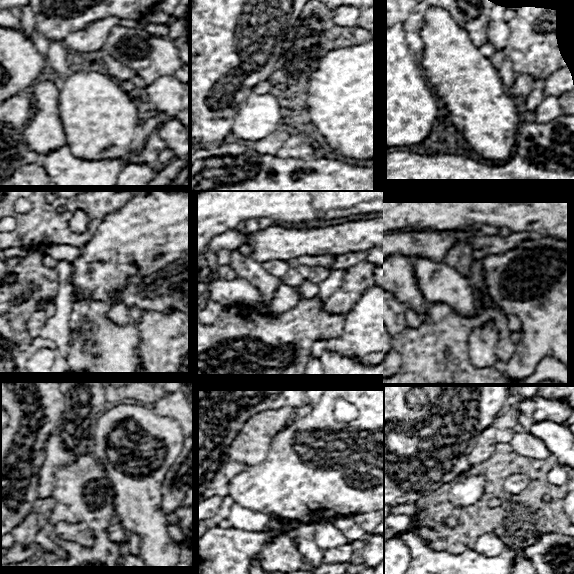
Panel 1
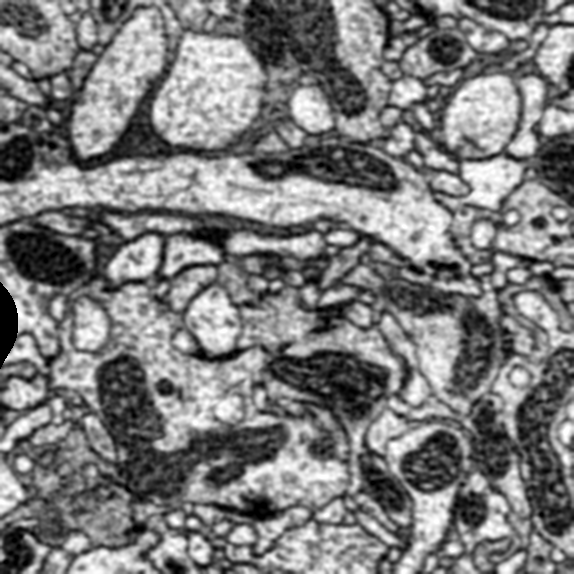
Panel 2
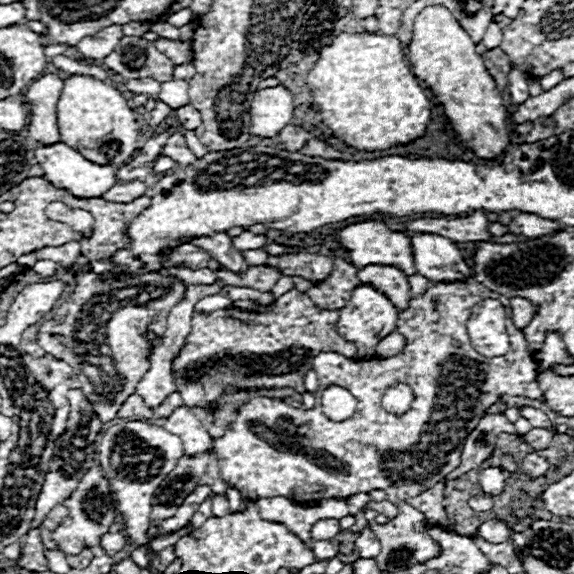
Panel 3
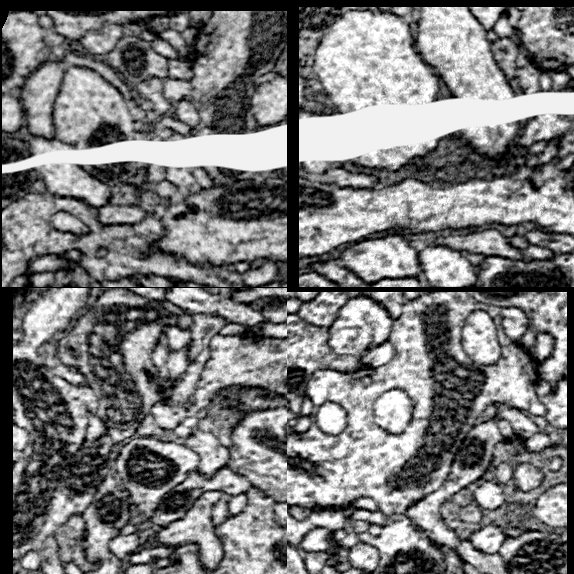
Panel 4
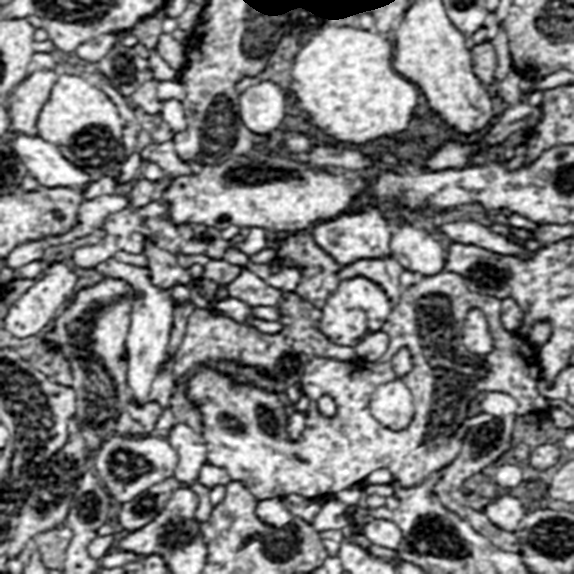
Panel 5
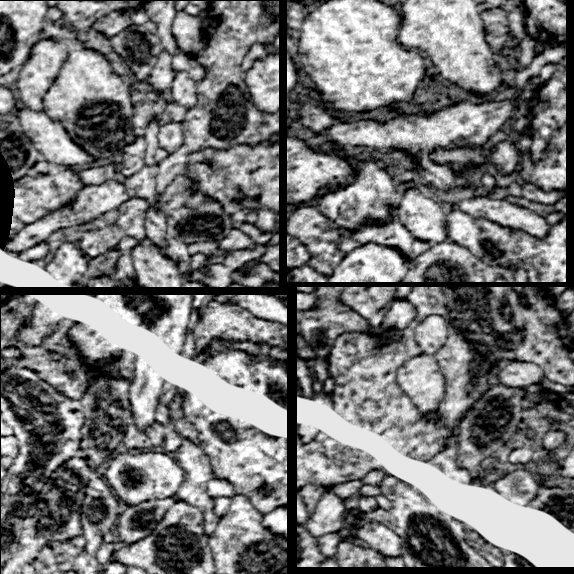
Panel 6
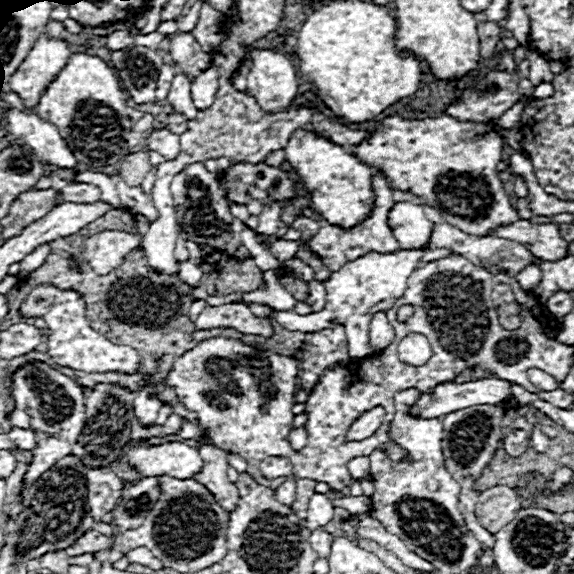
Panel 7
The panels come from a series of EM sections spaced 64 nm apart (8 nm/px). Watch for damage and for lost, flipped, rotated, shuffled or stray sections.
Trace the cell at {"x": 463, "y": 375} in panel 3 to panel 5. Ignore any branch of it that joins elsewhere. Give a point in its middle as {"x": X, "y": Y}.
{"x": 246, "y": 429}

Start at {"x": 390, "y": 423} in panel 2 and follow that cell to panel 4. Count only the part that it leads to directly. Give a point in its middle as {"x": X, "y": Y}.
{"x": 214, "y": 455}

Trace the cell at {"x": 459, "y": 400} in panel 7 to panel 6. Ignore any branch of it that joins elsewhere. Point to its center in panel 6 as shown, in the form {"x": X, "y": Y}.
{"x": 520, "y": 375}

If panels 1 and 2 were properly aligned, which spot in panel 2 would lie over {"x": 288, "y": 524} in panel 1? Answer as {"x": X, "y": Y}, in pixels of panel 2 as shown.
{"x": 285, "y": 522}

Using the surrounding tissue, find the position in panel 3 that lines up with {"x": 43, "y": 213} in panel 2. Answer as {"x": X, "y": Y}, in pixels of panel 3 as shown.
{"x": 537, "y": 219}

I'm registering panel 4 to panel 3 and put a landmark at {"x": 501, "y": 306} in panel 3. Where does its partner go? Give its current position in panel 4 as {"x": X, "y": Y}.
{"x": 494, "y": 319}

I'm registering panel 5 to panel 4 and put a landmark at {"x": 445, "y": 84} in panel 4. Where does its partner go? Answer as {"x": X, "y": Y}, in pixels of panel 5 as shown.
{"x": 425, "y": 101}

